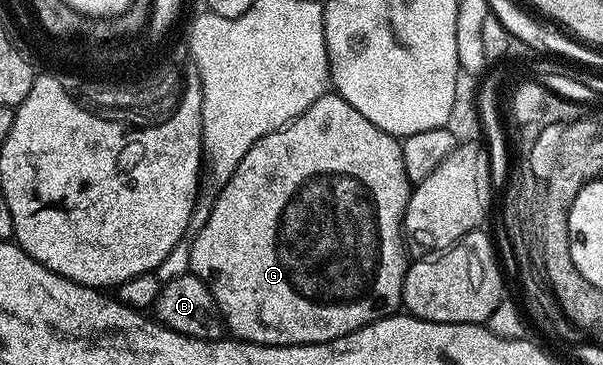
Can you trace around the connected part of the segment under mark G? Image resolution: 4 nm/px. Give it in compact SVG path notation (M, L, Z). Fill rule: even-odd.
M325 93L320 99L313 101L313 105L309 105L309 109L305 109L305 113L301 113L294 121L288 123L286 127L282 127L265 137L261 137L261 141L257 141L253 145L253 149L249 149L249 153L245 153L245 157L241 157L237 169L233 169L231 176L228 177L226 183L222 184L218 190L219 196L216 197L215 204L211 207L211 212L205 215L203 227L201 230L194 232L193 238L195 240L190 240L190 274L198 275L210 287L211 295L215 298L215 304L219 307L219 313L223 316L226 330L234 338L245 343L260 343L266 347L292 347L293 345L301 345L302 343L328 343L337 337L345 337L349 333L353 333L373 321L394 315L403 307L403 278L407 276L409 266L409 259L403 256L403 243L405 244L403 214L407 208L407 202L411 199L411 192L413 190L412 184L409 182L407 174L403 169L403 148L396 136L385 133L380 127L373 125L373 121L369 121L369 117L361 117L361 113L357 113L357 109L353 109L353 105L349 105L349 101L345 101L337 93Z

